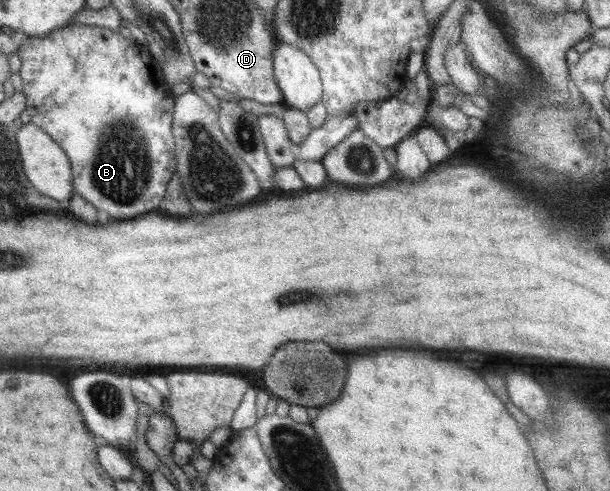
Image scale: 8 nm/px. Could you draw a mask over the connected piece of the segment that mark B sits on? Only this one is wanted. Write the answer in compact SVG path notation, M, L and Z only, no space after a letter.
M69 25L60 30L52 31L42 37L24 36L17 49L21 65L17 73L21 77L22 90L25 97L25 110L30 122L45 131L63 149L69 159L72 173L73 193L86 199L96 212L103 217L114 220L128 220L150 211L157 211L166 191L166 185L176 167L175 145L173 142L171 123L173 103L170 86L162 77L161 66L148 53L146 45L137 44L130 37L123 37L118 32L96 25Z

